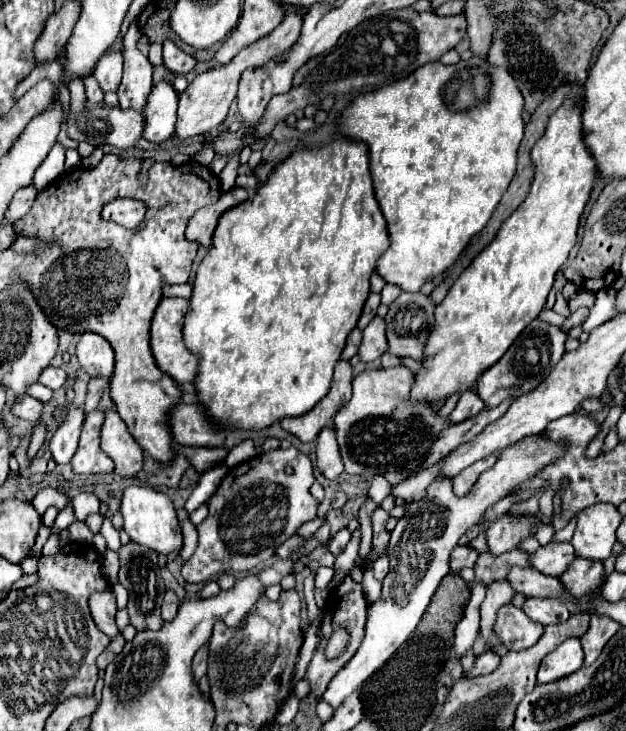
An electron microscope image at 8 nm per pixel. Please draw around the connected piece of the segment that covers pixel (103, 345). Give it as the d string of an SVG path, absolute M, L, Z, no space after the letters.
M85 332L77 344L77 356L81 368L91 378L111 378L115 368L115 352L111 344L99 334Z

